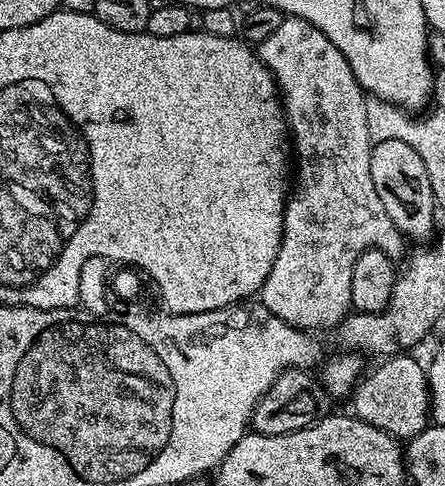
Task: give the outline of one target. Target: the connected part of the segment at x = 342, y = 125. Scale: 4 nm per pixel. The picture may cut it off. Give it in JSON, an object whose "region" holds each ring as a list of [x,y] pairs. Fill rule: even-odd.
{"region":[[[286,16],[262,44],[256,45],[255,51],[273,75],[278,93],[283,97],[291,148],[295,153],[295,183],[285,202],[283,238],[279,254],[275,254],[275,266],[271,266],[271,274],[267,274],[267,282],[263,282],[261,287],[259,300],[267,310],[271,310],[271,314],[275,314],[275,318],[293,328],[333,330],[350,315],[351,270],[359,254],[374,248],[383,250],[383,254],[397,262],[407,252],[406,237],[387,214],[371,178],[372,147],[367,134],[365,105],[367,93],[359,86],[347,58],[339,54],[339,46],[335,46],[323,30],[298,16]]]}

